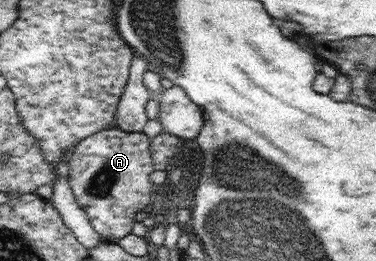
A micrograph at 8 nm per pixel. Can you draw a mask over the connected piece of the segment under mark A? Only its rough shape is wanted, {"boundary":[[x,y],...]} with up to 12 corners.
{"boundary":[[116,126],[68,160],[75,201],[102,240],[151,200],[151,141]]}

